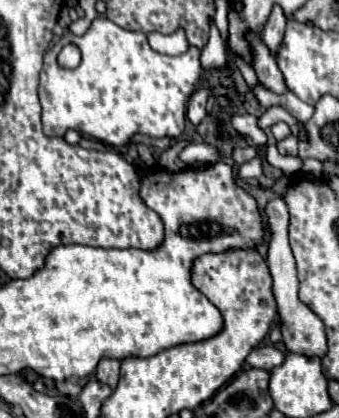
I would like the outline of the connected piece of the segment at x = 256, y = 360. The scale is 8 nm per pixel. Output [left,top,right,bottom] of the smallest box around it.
[246,346,284,370]

